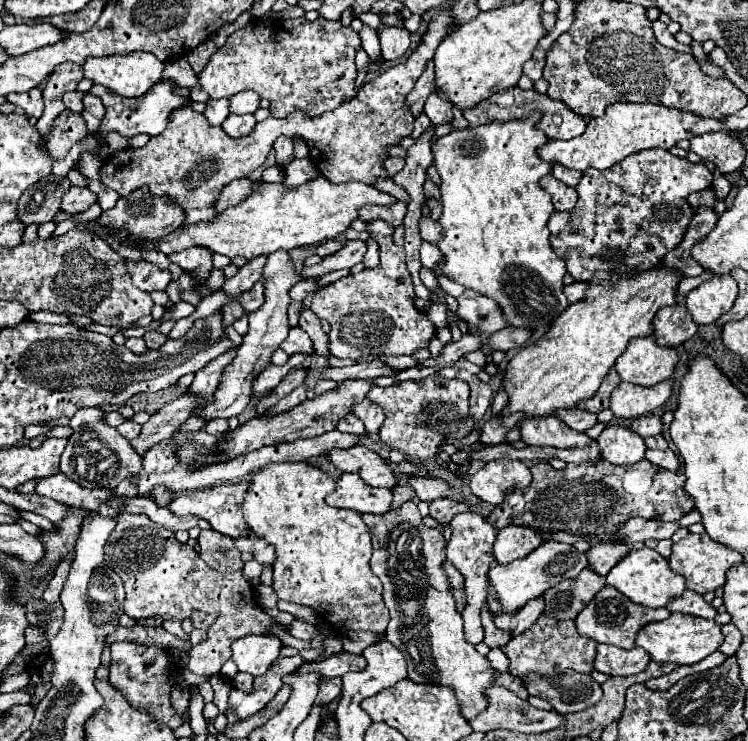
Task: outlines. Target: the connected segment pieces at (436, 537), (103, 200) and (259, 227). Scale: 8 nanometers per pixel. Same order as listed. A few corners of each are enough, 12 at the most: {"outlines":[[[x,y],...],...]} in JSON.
{"outlines":[[[416,503],[366,513],[370,567],[390,611],[384,637],[414,683],[454,687],[472,721],[494,683],[464,639],[446,539]],[[90,181],[100,207],[114,207],[120,199],[116,191],[100,181]],[[316,177],[264,183],[158,243],[248,259],[340,237],[396,197]]]}

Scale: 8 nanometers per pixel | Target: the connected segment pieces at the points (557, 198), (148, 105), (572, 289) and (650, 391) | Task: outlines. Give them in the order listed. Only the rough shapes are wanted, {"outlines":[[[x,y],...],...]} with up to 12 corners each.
{"outlines":[[[550,173],[540,187],[550,193],[556,211],[574,209],[574,187],[554,179]],[[172,81],[142,97],[122,97],[92,85],[106,107],[100,139],[112,129],[124,137],[152,137],[170,111],[188,103]],[[574,281],[564,287],[570,303],[584,299],[588,283]],[[620,383],[610,395],[610,411],[636,419],[670,397],[672,383],[638,387]]]}

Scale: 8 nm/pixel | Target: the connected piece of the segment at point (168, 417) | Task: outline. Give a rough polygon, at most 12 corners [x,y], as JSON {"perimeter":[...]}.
{"perimeter":[[186,391],[150,415],[130,445],[144,455],[170,439],[198,405]]}

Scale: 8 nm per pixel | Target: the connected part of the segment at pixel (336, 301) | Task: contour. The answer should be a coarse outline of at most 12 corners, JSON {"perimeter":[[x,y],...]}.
{"perimeter":[[386,221],[380,263],[318,289],[340,359],[412,355],[436,327],[414,307]]}

